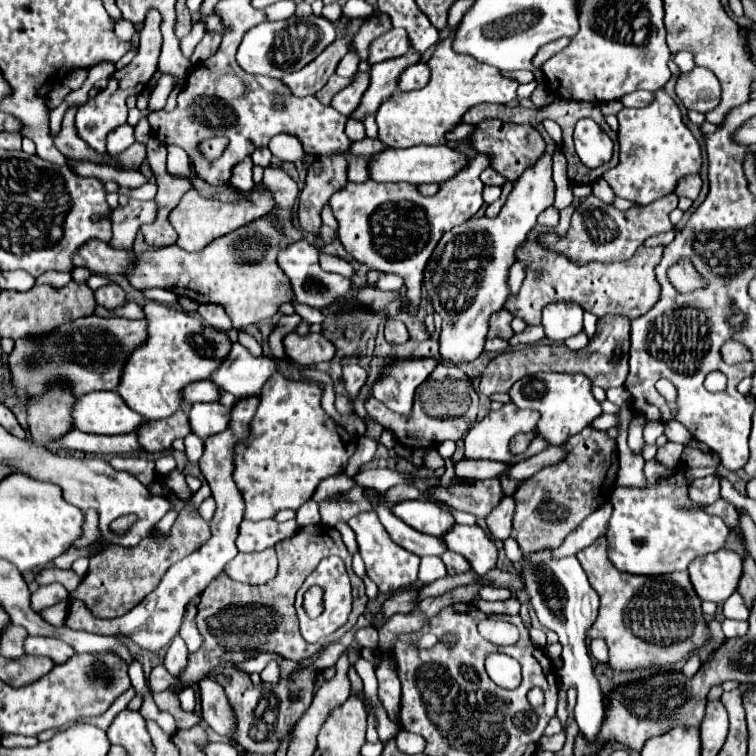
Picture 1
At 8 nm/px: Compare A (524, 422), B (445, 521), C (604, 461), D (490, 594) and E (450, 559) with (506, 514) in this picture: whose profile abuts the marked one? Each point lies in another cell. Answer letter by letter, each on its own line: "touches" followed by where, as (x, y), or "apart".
A: apart
B: apart
C: touches (513, 513)
D: apart
E: apart

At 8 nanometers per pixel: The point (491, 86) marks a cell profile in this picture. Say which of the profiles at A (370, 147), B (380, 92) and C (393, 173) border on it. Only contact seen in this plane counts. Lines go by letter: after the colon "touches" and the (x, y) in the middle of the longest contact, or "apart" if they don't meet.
A: touches (383, 142)
B: touches (384, 100)
C: touches (417, 145)

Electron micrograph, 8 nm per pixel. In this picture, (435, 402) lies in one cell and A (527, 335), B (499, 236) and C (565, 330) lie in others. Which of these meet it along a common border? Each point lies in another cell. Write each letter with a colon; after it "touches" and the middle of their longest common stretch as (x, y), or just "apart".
A: apart
B: touches (449, 363)
C: apart

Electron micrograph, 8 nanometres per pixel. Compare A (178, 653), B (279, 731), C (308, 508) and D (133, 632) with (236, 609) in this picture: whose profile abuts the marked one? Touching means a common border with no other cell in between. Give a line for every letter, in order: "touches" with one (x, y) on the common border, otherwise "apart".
A: touches (185, 667)
B: touches (291, 660)
C: touches (310, 524)
D: touches (209, 583)

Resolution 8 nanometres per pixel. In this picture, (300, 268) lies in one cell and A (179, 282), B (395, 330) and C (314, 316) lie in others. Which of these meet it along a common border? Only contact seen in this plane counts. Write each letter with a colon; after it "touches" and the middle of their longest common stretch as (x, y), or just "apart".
A: touches (281, 269)
B: apart
C: touches (304, 303)

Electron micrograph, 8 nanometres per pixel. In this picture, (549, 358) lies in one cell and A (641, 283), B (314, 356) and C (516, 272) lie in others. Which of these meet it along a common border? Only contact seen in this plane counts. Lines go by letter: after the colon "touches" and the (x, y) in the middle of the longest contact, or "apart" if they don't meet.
A: touches (616, 315)
B: apart
C: apart

